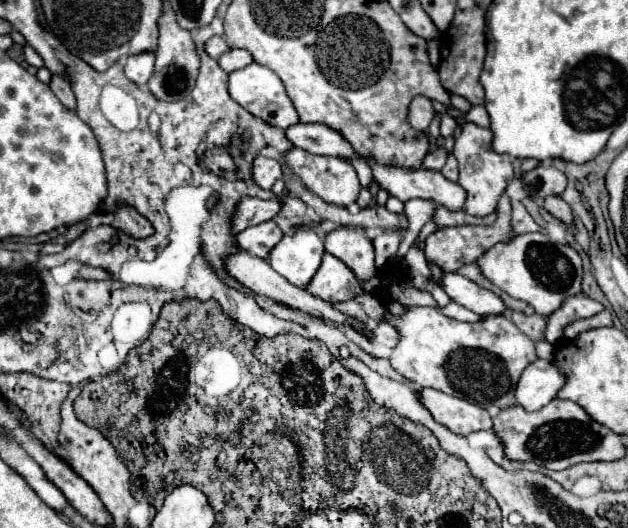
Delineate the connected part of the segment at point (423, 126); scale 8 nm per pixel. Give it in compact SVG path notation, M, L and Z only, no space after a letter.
M414 97L410 107L408 107L408 123L416 129L416 131L426 131L430 121L434 119L434 109L432 109L432 101L428 97Z

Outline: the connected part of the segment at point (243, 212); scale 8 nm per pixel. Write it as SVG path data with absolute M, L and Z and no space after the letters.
M244 197L238 201L234 215L230 217L230 225L232 225L232 233L240 233L246 227L270 221L276 213L280 211L280 203L278 201L262 201L262 199L252 199L252 197Z

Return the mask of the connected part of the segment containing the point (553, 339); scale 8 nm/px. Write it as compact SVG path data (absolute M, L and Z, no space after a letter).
M586 295L568 297L568 299L562 303L562 307L550 315L550 321L548 321L548 327L546 327L546 341L552 343L552 345L556 345L556 343L564 337L564 335L562 335L562 329L564 329L568 323L572 323L572 321L576 321L576 319L592 317L592 315L600 313L602 309L604 309L604 307L602 307L598 301L594 301L594 299L586 297Z

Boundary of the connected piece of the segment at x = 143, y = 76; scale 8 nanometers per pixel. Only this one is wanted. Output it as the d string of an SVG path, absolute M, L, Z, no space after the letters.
M144 52L140 55L132 55L126 59L124 73L126 77L136 83L138 87L146 87L150 75L154 71L155 55L154 53Z

